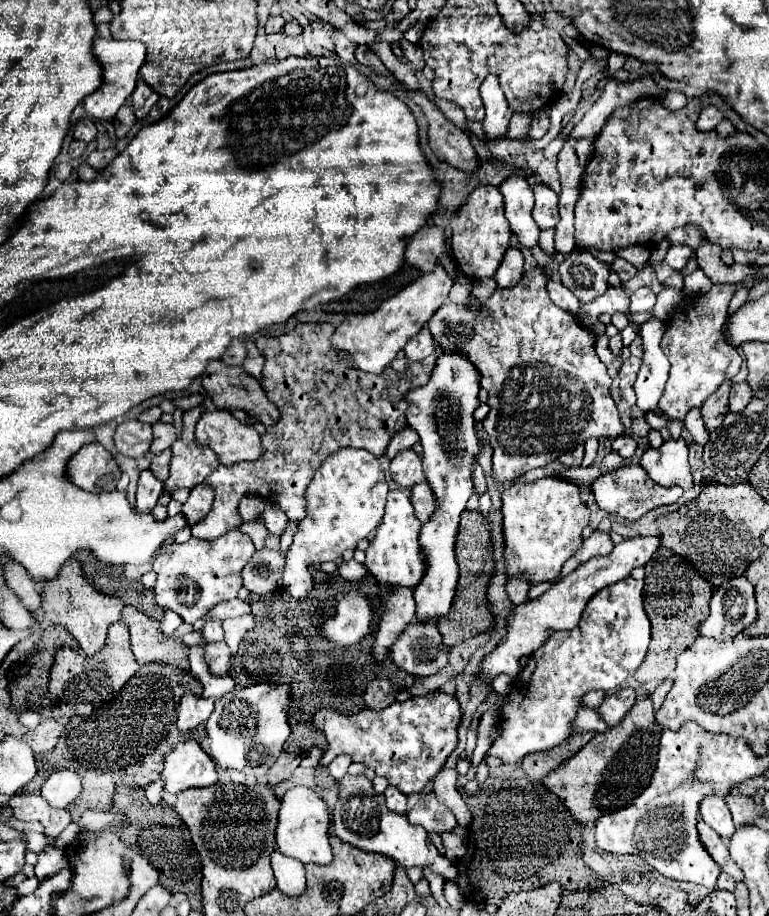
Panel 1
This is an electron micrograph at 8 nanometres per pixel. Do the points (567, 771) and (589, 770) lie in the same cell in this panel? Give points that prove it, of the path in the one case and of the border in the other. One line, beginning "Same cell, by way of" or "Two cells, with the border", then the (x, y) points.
Same cell, by way of (578, 774)

